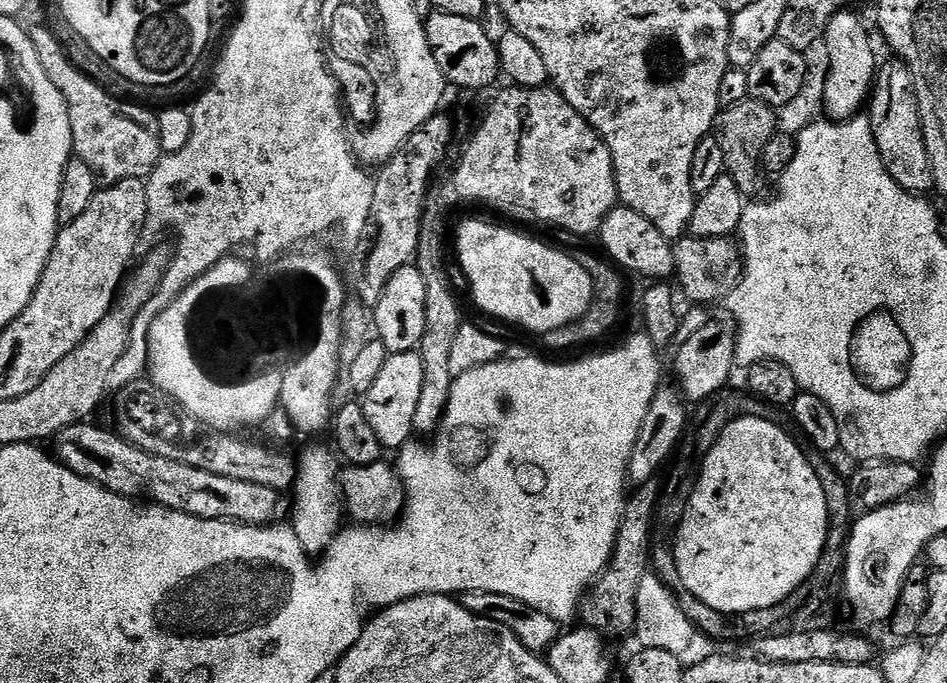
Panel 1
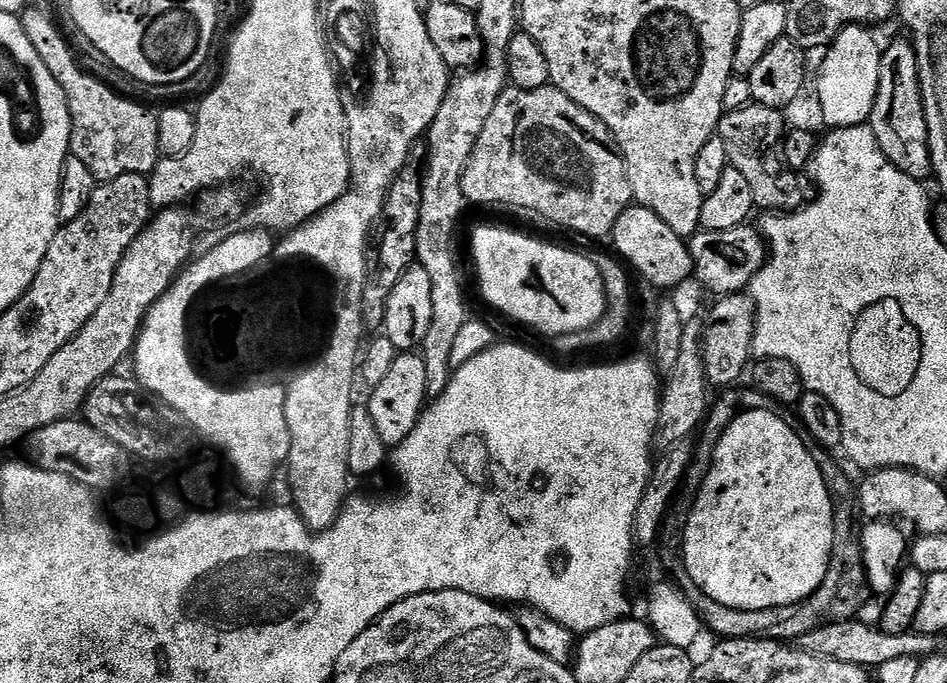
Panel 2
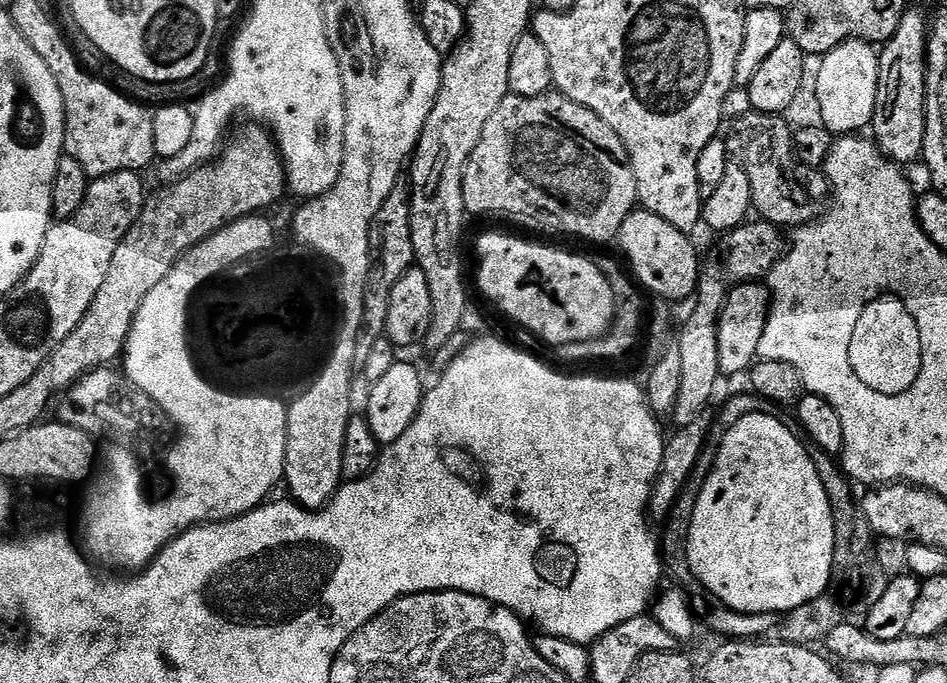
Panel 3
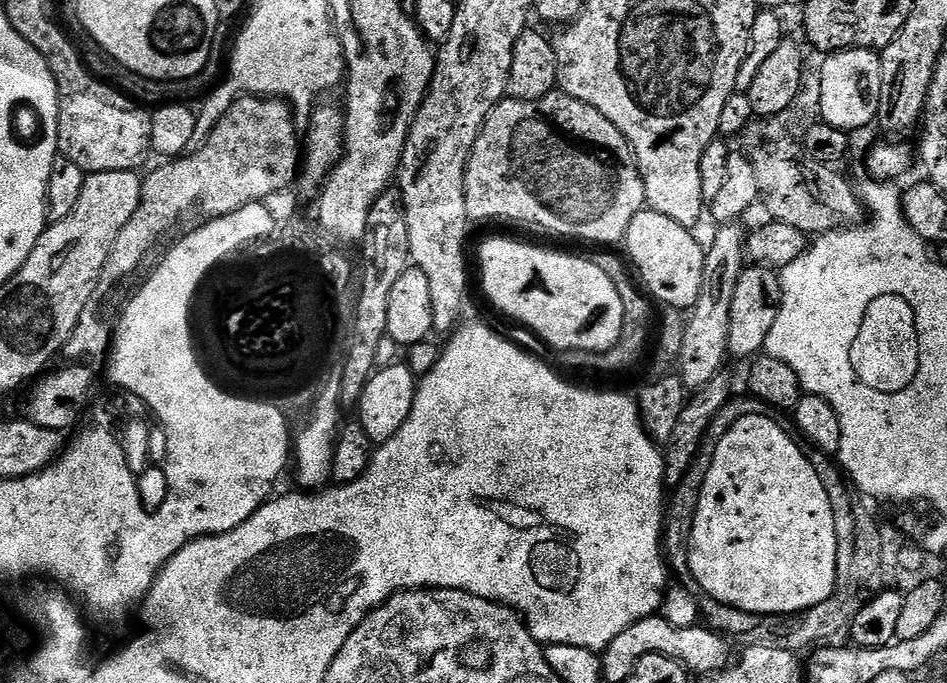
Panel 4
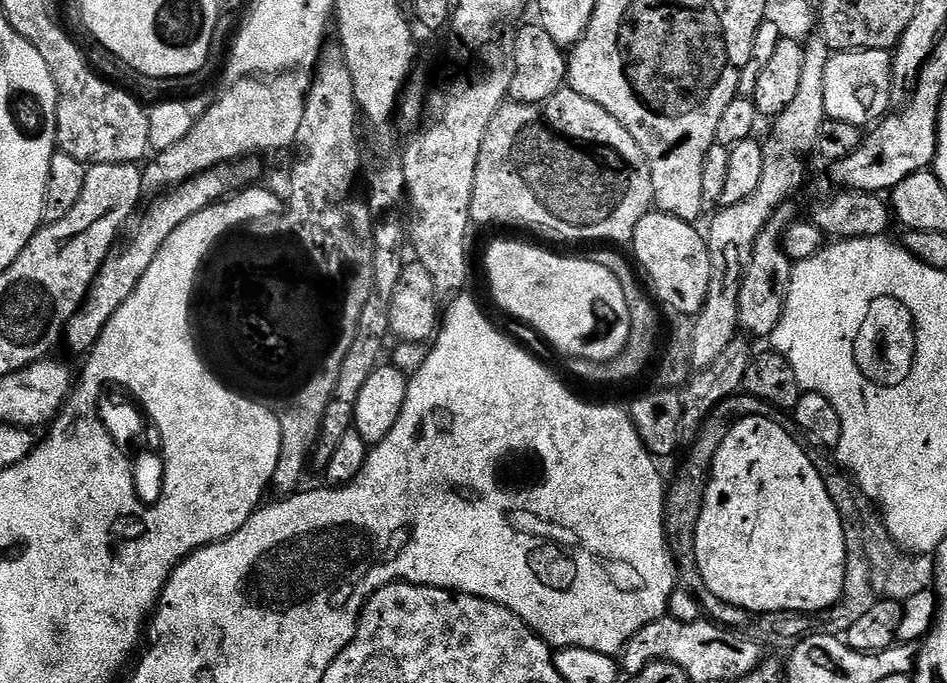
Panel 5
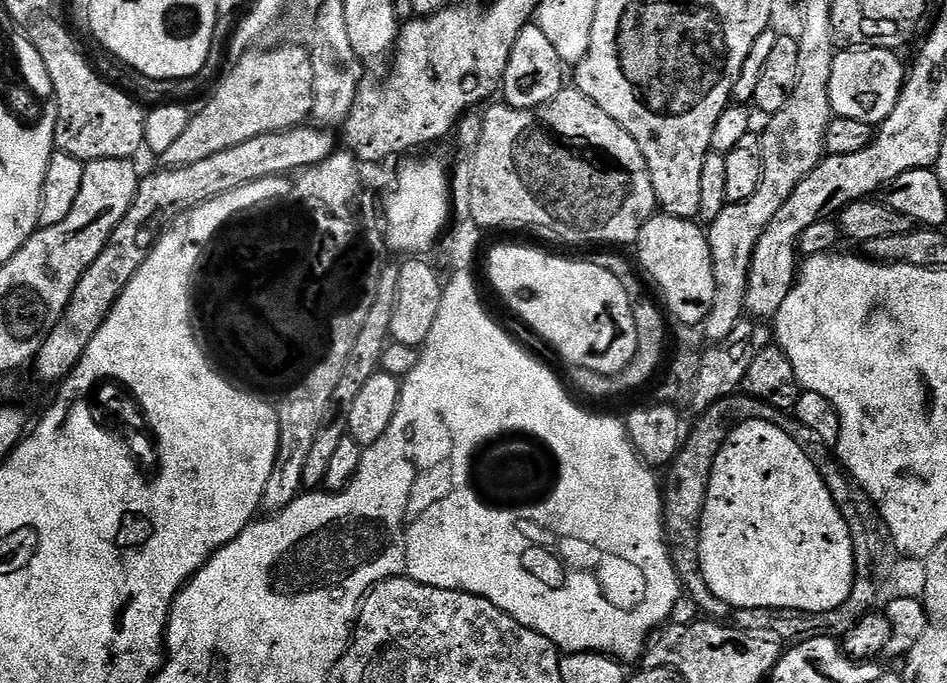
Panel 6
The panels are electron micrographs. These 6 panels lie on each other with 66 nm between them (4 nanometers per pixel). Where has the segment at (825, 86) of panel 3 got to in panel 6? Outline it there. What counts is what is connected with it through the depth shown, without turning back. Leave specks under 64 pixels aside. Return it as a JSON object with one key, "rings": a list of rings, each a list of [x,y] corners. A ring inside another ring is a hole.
{"rings":[[[862,48],[840,50],[830,70],[830,102],[836,116],[854,118],[873,126],[884,123],[884,119],[896,108],[900,91],[904,89],[906,64],[899,60],[895,51],[887,48]]]}

